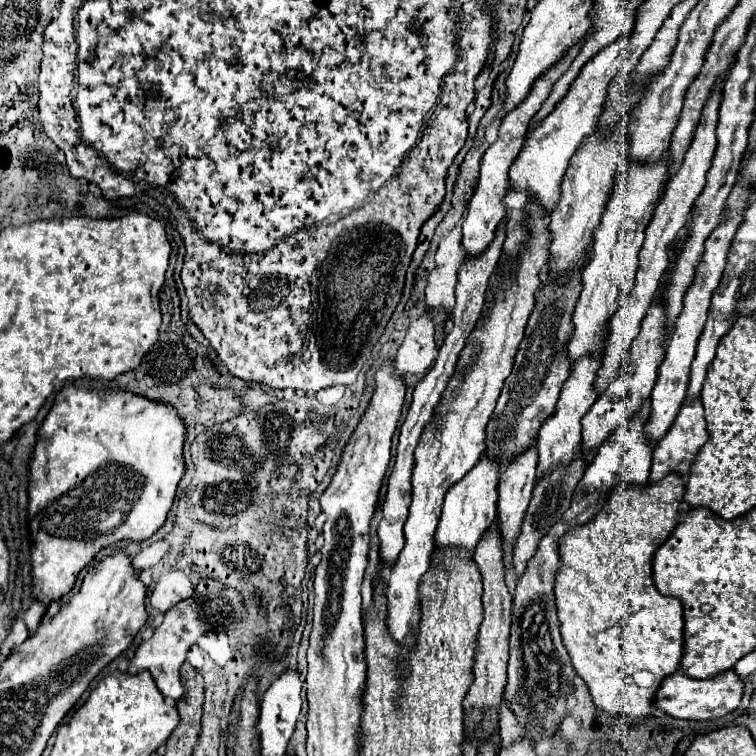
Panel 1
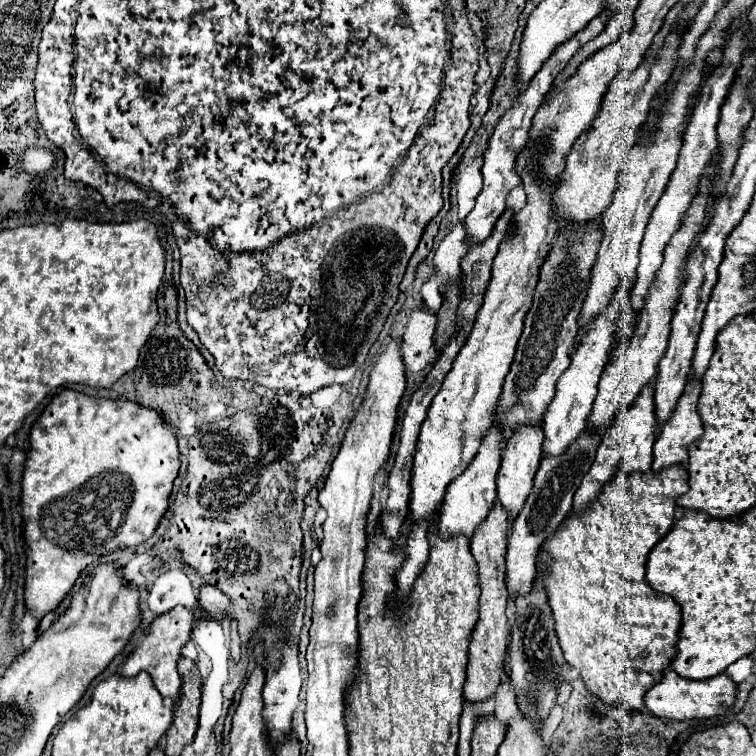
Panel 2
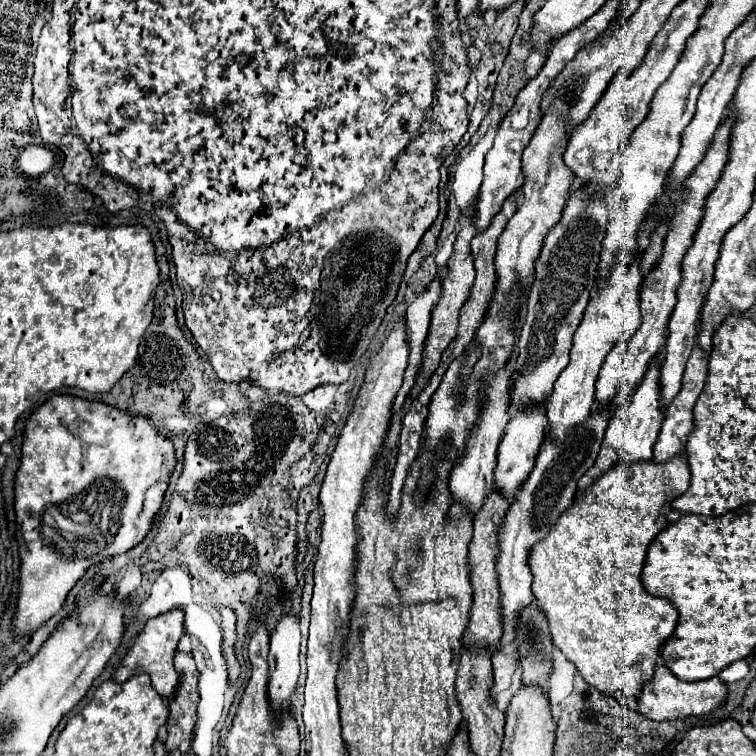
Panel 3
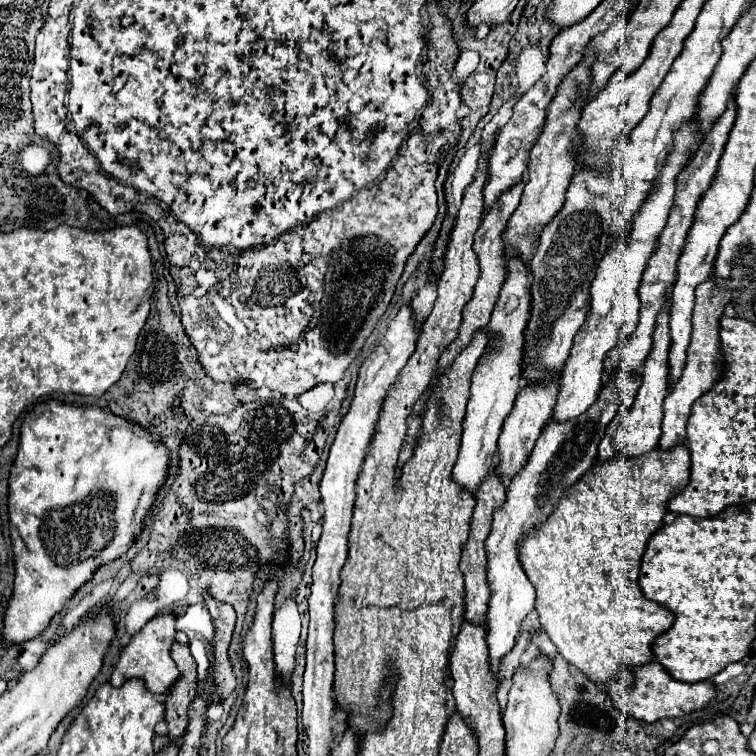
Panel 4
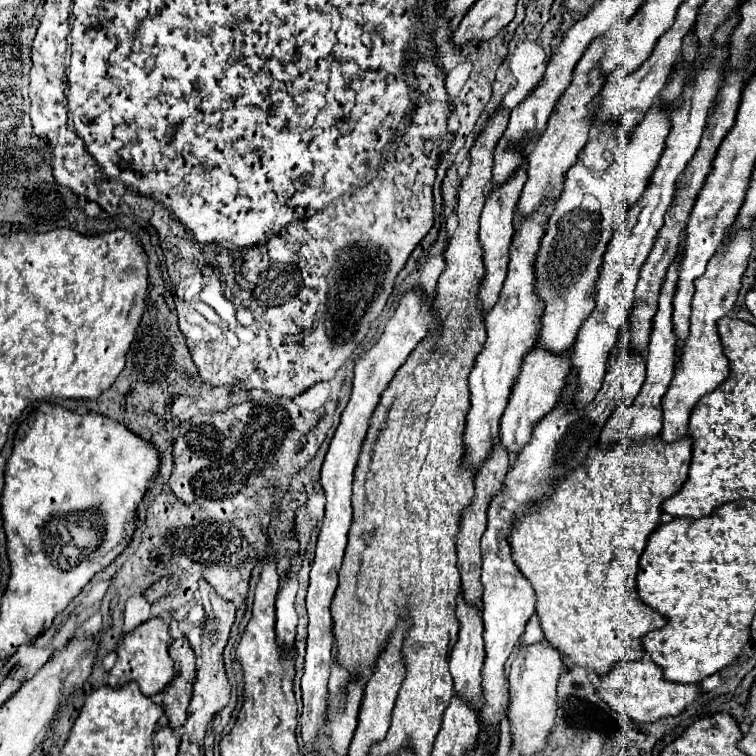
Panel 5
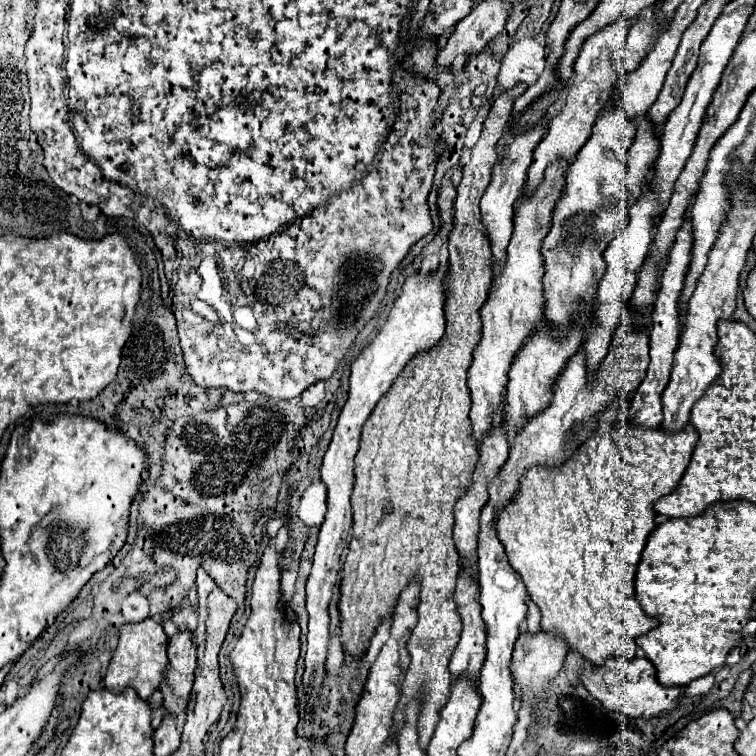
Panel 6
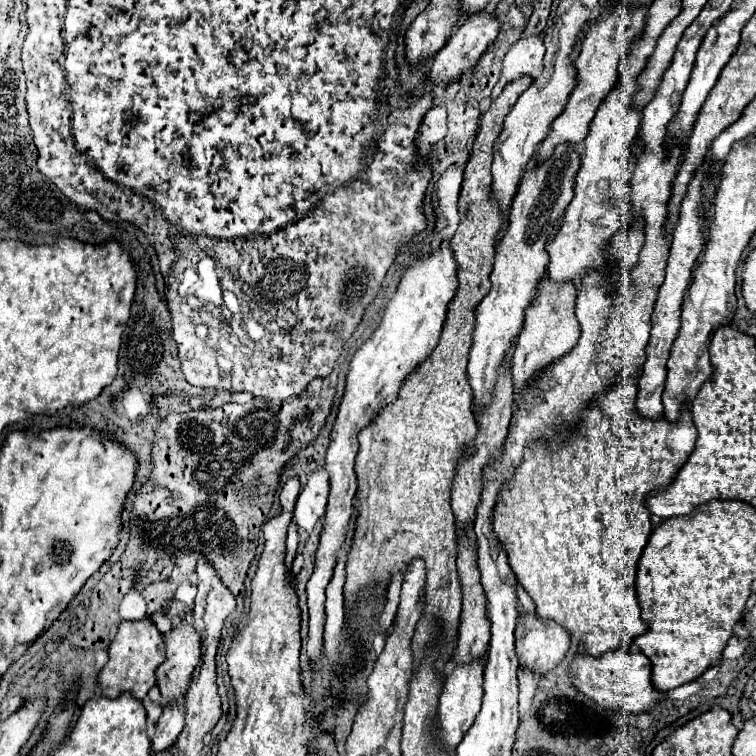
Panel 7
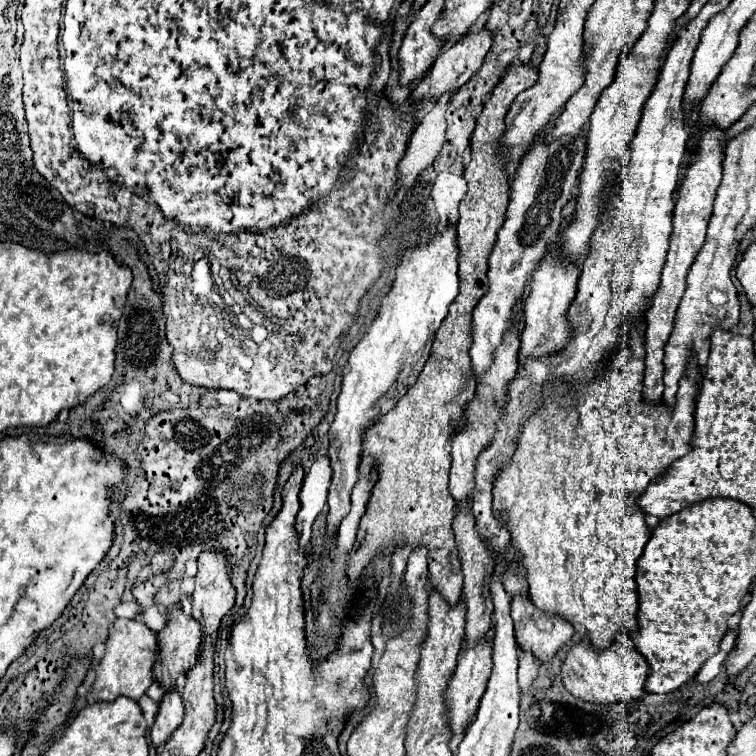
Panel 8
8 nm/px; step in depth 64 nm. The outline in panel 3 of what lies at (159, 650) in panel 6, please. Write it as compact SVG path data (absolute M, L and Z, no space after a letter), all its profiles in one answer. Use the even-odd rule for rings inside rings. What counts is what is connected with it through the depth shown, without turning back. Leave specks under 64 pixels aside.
M178 608L148 620L144 630L138 634L134 646L128 650L128 654L120 662L116 676L114 676L116 682L126 682L128 678L132 678L136 674L146 672L152 678L154 690L164 698L172 698L178 688L178 672L174 670L174 654L176 654L176 646L182 636L184 636L184 612Z

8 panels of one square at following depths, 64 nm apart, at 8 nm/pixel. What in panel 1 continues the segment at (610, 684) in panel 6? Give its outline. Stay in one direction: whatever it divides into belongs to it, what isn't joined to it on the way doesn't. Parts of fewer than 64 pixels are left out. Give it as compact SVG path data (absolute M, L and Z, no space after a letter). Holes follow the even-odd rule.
M728 670L724 674L712 676L706 680L696 680L684 672L676 672L676 674L668 676L662 682L660 692L656 692L656 708L674 718L712 720L712 718L720 718L720 716L734 712L738 708L738 704L742 702L742 696L744 696L744 682L740 680L740 676L734 670Z

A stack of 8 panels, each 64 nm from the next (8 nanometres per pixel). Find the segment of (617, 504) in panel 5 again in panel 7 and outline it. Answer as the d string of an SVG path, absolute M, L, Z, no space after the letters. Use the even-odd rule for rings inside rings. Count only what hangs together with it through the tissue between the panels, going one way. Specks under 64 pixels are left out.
M622 376L614 388L604 392L594 404L590 404L584 410L582 428L578 428L574 432L572 440L560 442L560 444L548 444L548 442L530 444L528 452L524 454L524 462L516 470L508 488L504 488L502 494L498 496L498 502L494 508L494 532L508 554L510 568L514 570L518 582L524 586L524 590L536 602L536 614L542 620L554 620L556 624L566 628L568 634L572 636L572 640L576 640L582 646L584 654L588 654L592 658L600 658L604 652L622 648L624 644L630 644L638 634L644 634L648 630L648 624L640 618L640 606L638 606L638 598L636 598L636 590L634 590L636 564L638 564L642 550L644 550L644 546L650 538L650 532L652 532L652 522L650 522L652 514L646 508L646 498L650 496L652 490L656 490L656 488L664 490L664 488L668 488L668 484L672 484L672 480L674 480L672 476L676 476L678 470L682 468L682 464L688 460L688 456L694 450L694 442L698 438L698 430L696 430L688 410L684 410L684 414L680 416L680 420L676 424L666 422L666 418L648 422L646 418L638 416L634 402L636 402L636 380Z

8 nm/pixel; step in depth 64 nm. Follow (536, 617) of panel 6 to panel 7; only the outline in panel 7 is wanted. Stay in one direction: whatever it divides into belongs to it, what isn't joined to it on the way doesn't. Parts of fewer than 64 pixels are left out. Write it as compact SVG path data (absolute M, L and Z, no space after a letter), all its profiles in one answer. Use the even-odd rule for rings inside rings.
M518 584L518 602L520 602L520 608L528 614L534 614L536 612L536 604L530 600L530 596L524 592L524 588Z

